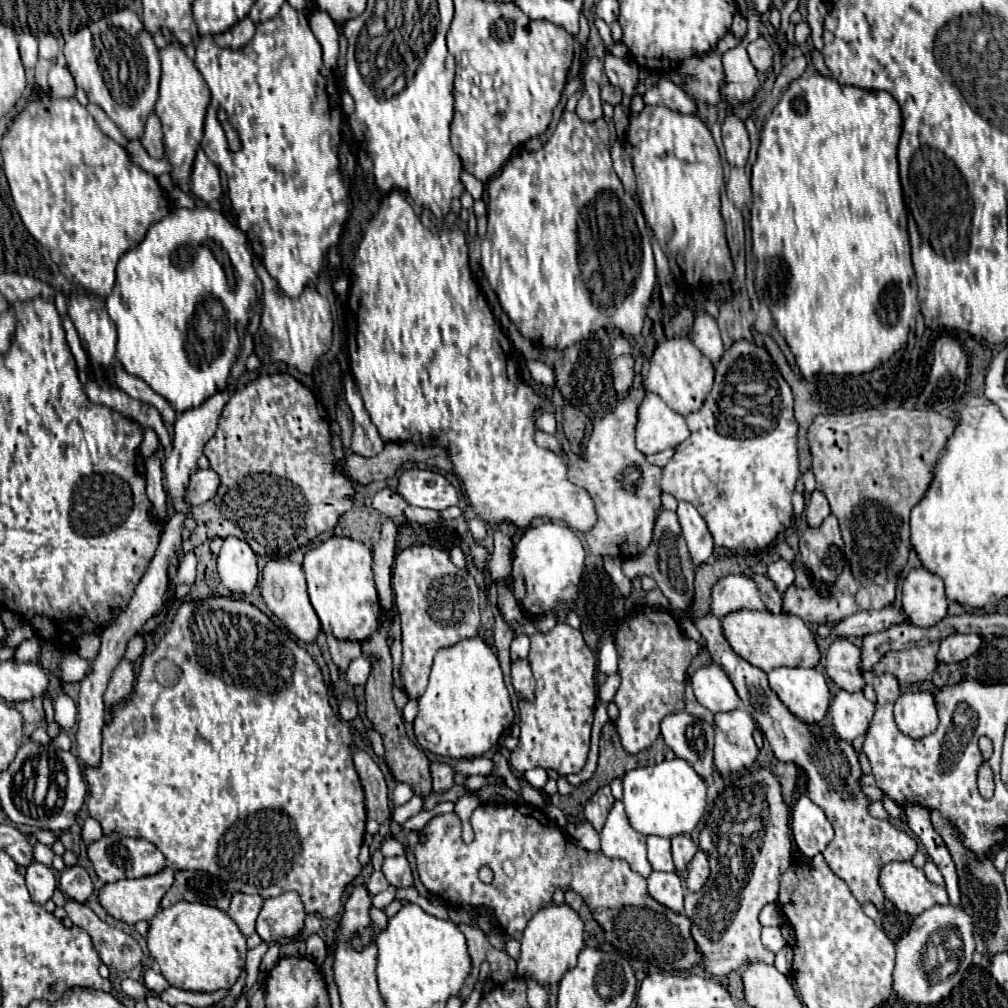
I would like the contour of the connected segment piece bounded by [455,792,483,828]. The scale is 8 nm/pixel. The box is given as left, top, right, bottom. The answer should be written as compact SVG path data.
M467 792L467 794L463 794L463 796L455 802L455 812L457 812L459 818L463 820L463 826L465 826L465 828L467 828L467 824L469 824L471 812L473 812L479 804L483 804L483 800L481 800L475 792Z

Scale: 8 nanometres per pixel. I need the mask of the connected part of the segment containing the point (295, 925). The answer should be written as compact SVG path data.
M285 892L277 898L265 900L257 918L257 934L261 940L291 936L303 928L305 916L307 912L301 906L301 898L293 892Z

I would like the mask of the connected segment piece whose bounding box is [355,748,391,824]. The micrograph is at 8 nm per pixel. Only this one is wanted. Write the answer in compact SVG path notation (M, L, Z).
M355 748L355 768L361 778L363 792L365 792L367 818L377 820L379 824L387 822L391 818L391 812L389 812L387 784L385 784L385 778L381 774L379 766L373 762L373 758L369 754Z

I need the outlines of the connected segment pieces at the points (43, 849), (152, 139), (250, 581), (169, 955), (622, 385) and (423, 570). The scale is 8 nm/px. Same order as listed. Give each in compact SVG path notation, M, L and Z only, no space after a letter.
M35 844L35 860L45 864L45 866L51 866L51 860L53 860L53 850L45 844Z
M151 114L147 118L141 142L143 142L145 150L149 152L149 156L163 158L163 152L165 152L163 150L163 130L161 130L161 122L159 122L159 118L155 114Z
M227 538L217 556L217 572L221 584L227 590L237 594L251 594L259 578L255 552L245 540Z
M177 902L161 908L149 922L147 948L171 986L193 992L231 988L245 966L247 954L245 936L237 924L225 912L201 902Z
M619 356L615 358L615 362L611 364L611 374L613 374L613 382L615 382L615 390L617 392L625 392L631 382L633 382L633 358L631 356Z
M409 546L397 554L393 566L393 592L403 630L403 686L409 698L419 698L427 686L437 650L463 638L477 636L479 592L473 576L457 568L445 550L433 546Z

